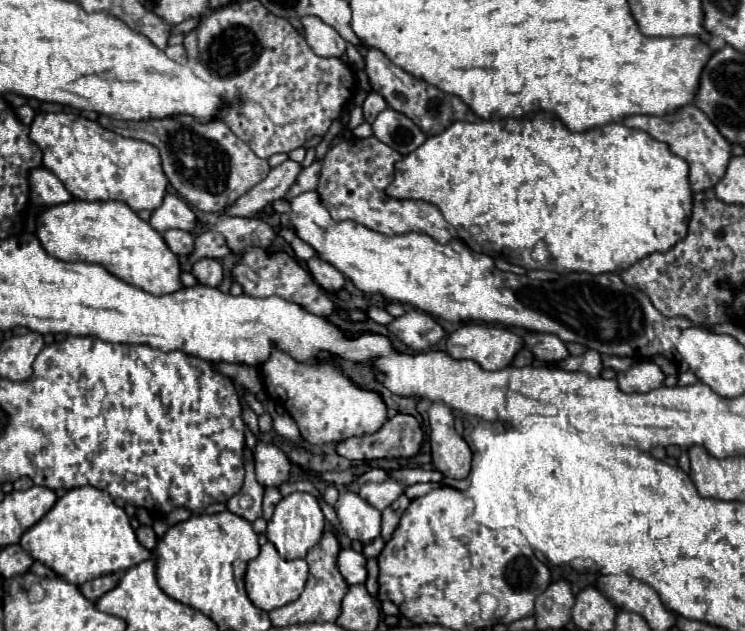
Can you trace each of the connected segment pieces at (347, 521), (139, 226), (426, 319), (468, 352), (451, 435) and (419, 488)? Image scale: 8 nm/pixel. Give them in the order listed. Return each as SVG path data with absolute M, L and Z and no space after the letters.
M345 491L339 495L335 509L349 539L367 545L381 535L381 513L355 491Z
M79 201L45 209L37 221L43 249L63 261L95 263L115 277L149 293L175 293L183 289L179 257L167 247L163 235L139 219L123 201Z
M411 309L405 315L395 317L387 329L397 335L397 339L401 339L401 343L405 343L411 351L429 349L445 337L445 331L437 319L419 309Z
M471 323L453 331L445 345L453 359L471 359L485 371L499 371L513 361L523 339L505 327Z
M435 401L429 409L429 425L429 441L435 469L441 471L445 477L465 479L471 471L473 451L469 449L467 441L457 435L451 409L445 403Z
M419 483L412 486L409 486L405 490L405 495L409 498L410 501L413 499L419 499L419 497L423 497L423 495L427 495L427 493L431 493L433 489L437 489L437 487L451 487L441 484L441 483Z

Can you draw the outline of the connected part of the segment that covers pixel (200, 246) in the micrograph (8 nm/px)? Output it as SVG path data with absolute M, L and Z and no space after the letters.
M205 231L199 237L195 237L195 251L191 253L191 263L203 259L203 257L213 257L213 259L223 259L231 251L223 239L221 233L215 231Z

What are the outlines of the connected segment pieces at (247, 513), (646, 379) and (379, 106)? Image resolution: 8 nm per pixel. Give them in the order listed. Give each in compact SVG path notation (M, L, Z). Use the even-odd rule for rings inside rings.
M244 448L243 452L245 483L241 487L241 491L231 497L227 501L227 509L235 515L245 517L247 521L255 521L257 517L261 517L261 499L263 499L263 487L257 483L255 479L255 467L253 461L253 453Z
M639 361L633 363L627 371L617 373L617 383L623 393L635 393L635 391L653 391L663 385L663 371L653 361Z
M371 91L371 93L367 95L365 103L363 103L363 115L365 115L365 121L367 121L367 123L373 123L375 117L377 117L385 107L387 107L385 99L383 99L379 93Z

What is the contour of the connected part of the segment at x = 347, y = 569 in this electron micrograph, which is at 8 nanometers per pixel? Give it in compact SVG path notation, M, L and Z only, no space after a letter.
M343 549L337 559L337 567L349 585L363 585L365 583L365 579L367 579L365 563L367 563L367 559L353 549Z

